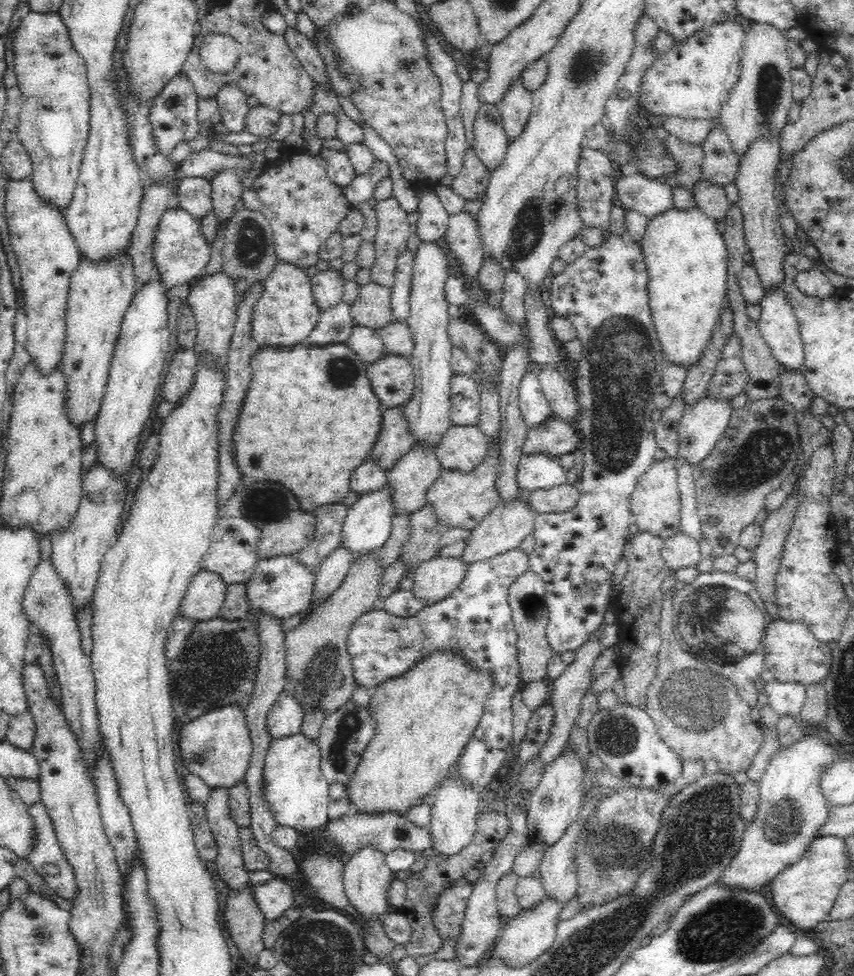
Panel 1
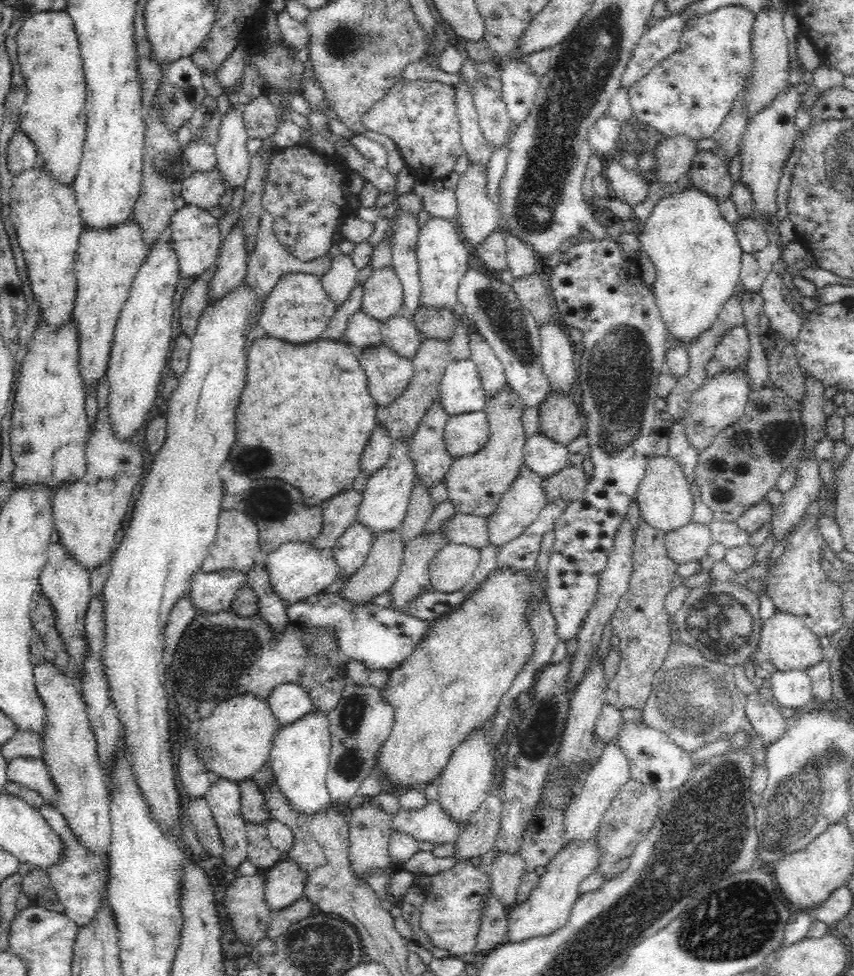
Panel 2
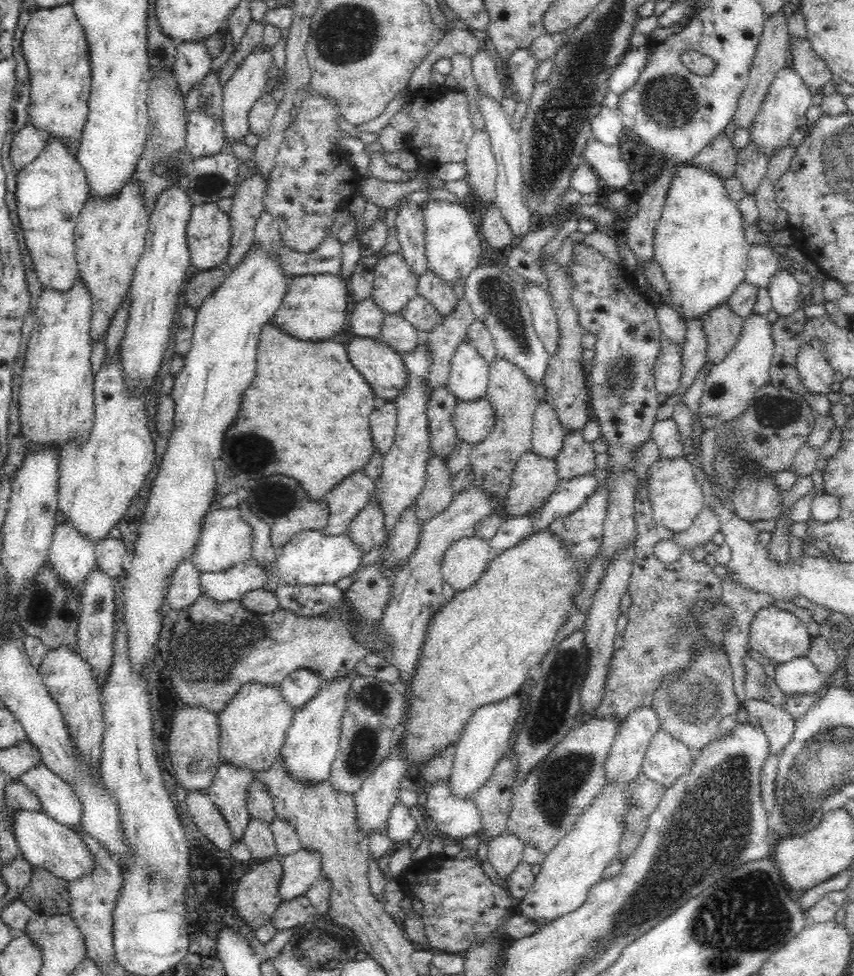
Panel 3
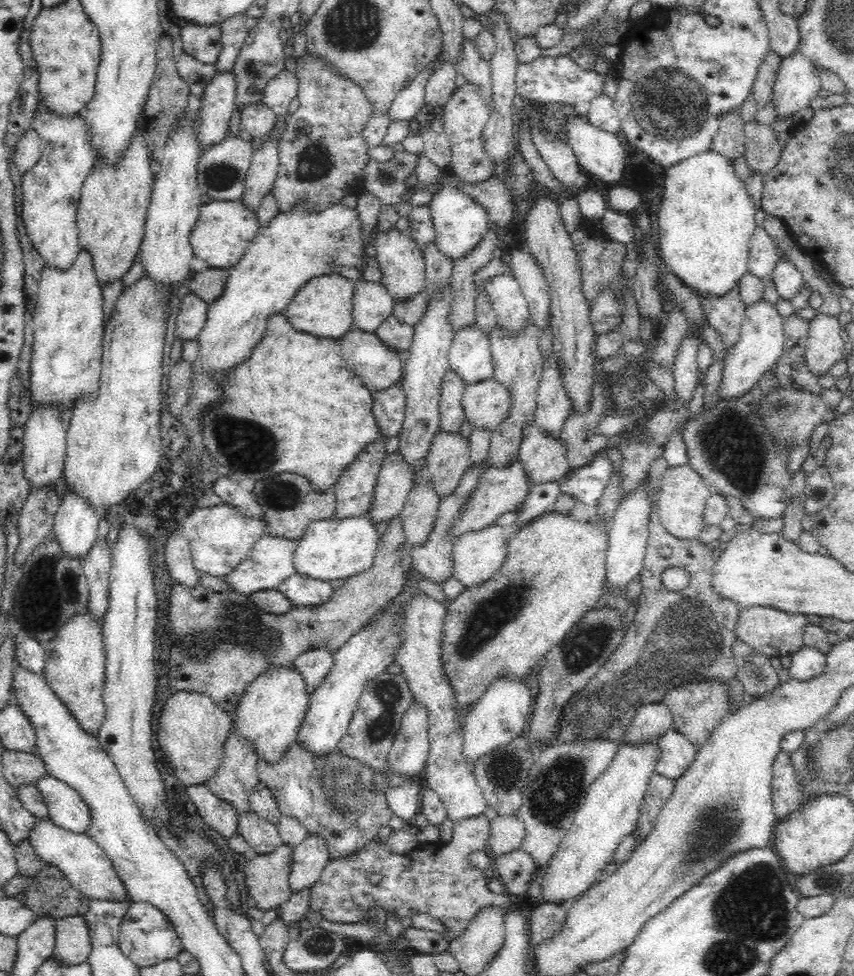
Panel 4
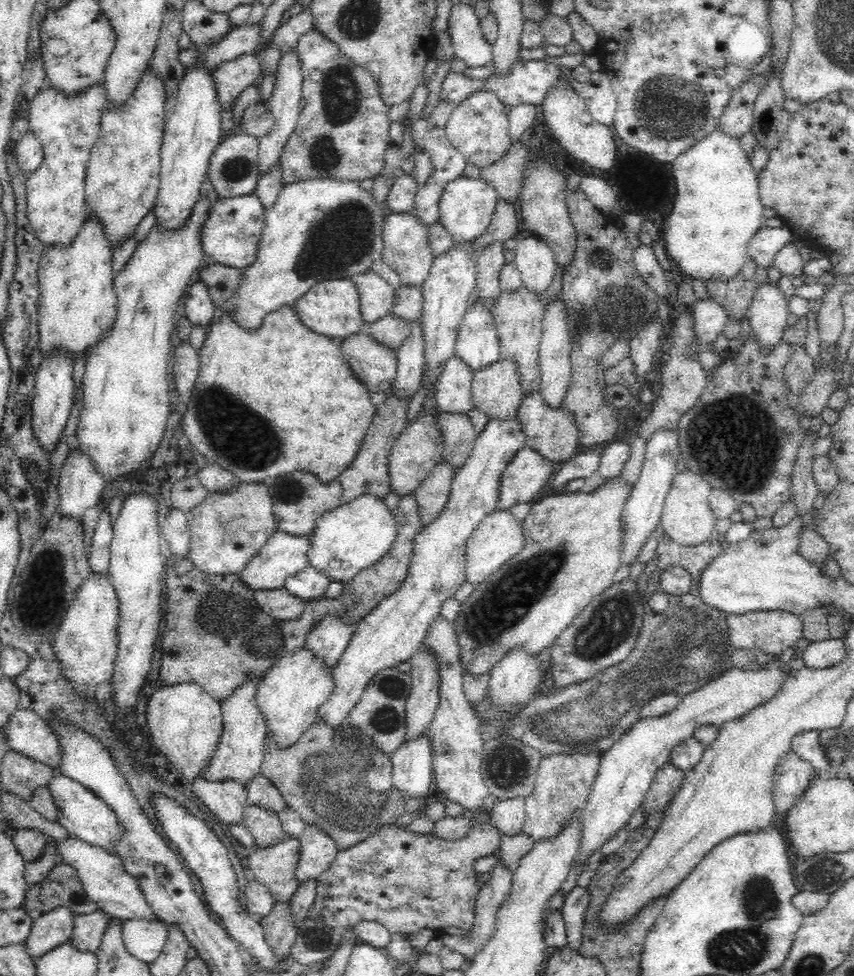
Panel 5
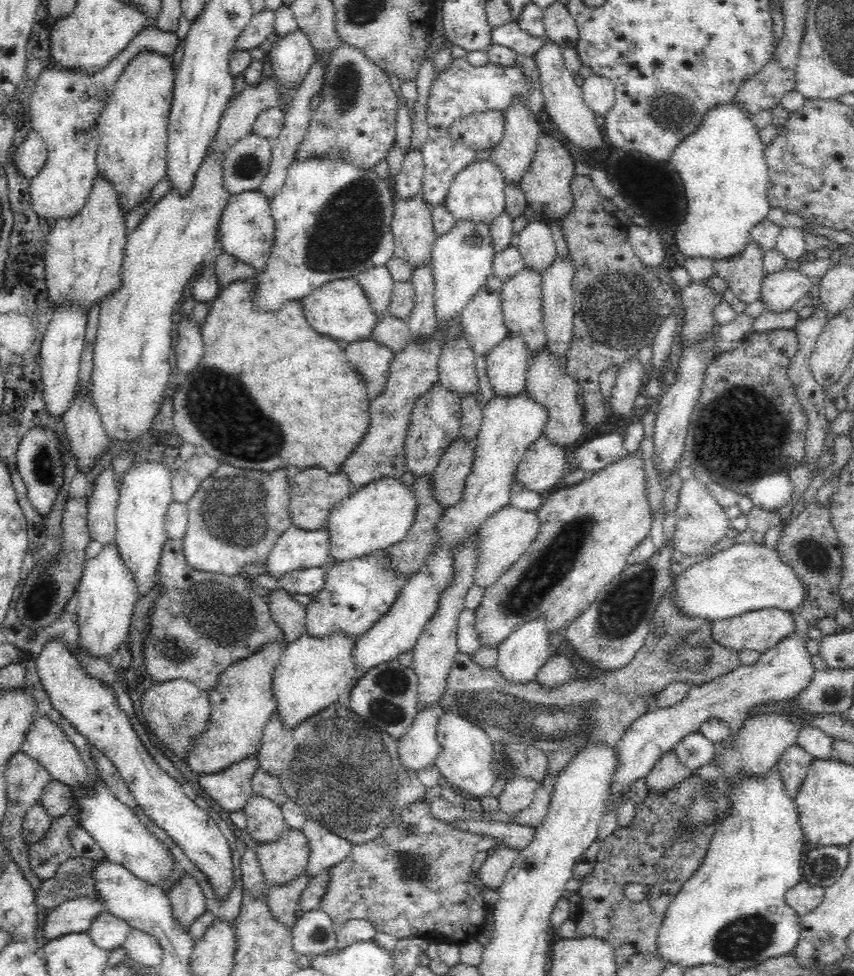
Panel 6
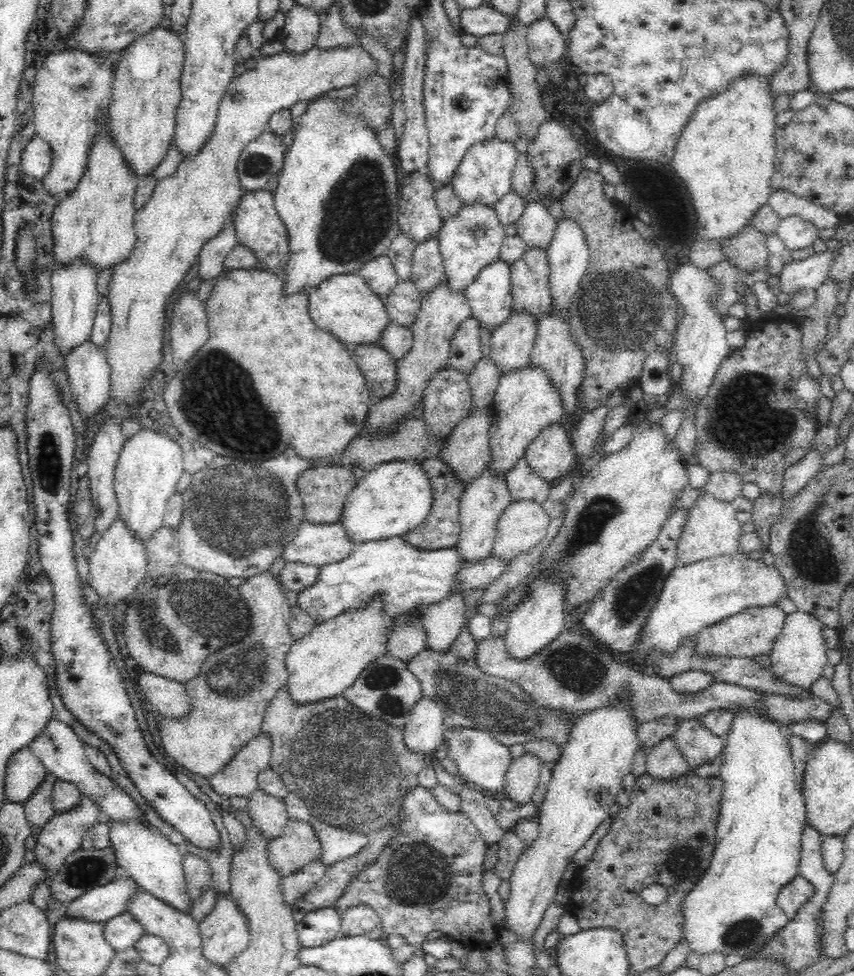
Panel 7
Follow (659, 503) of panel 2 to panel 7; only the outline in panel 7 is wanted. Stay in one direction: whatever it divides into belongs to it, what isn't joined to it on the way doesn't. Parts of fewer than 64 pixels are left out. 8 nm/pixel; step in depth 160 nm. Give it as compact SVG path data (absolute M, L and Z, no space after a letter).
M708 493L697 496L689 508L681 535L677 544L678 563L689 565L720 555L744 553L740 547L740 537L744 534L741 522L736 518L737 510L732 502L718 500Z

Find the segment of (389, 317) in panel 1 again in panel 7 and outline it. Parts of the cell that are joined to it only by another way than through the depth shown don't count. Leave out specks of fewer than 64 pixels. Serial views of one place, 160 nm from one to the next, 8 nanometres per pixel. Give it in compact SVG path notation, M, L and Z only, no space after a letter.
M412 172L401 175L399 185L400 232L420 244L438 234L443 226L435 201L435 184L429 174Z

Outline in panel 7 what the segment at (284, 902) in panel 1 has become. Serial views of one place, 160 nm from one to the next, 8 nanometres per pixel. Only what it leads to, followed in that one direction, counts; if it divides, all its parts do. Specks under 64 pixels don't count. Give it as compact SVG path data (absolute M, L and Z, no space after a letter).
M315 817L311 818L309 824L316 831L316 836L322 845L319 859L328 867L339 860L356 854L367 845L368 837L364 832L340 829Z

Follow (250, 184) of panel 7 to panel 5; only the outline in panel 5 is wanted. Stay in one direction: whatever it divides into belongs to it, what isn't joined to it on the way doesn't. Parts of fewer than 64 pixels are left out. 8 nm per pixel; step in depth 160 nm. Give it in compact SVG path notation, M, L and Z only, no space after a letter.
M242 133L224 140L213 152L209 160L207 174L214 185L219 198L232 198L255 192L261 177L258 164L259 138L251 134Z

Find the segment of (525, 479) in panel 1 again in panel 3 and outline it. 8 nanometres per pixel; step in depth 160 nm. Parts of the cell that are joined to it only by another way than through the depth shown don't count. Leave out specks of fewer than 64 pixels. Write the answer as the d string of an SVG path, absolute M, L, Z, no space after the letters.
M541 398L534 414L531 452L546 458L555 458L556 454L560 452L560 448L562 448L566 433L567 430L562 426L558 415L556 415L556 409L548 403L547 398Z

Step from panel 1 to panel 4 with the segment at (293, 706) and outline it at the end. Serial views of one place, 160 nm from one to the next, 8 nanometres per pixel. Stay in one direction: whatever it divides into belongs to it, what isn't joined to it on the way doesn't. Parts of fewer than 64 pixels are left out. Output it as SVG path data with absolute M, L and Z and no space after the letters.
M318 646L318 648L310 648L294 659L293 666L302 673L308 692L316 690L332 670L333 654L334 652L329 648Z

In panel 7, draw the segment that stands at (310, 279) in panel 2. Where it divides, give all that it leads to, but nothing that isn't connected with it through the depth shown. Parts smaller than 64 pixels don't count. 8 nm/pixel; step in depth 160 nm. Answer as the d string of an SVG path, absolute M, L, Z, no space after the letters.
M356 272L330 276L317 288L307 287L305 290L309 299L309 316L316 328L332 334L350 348L376 344L384 328L391 323L385 302Z

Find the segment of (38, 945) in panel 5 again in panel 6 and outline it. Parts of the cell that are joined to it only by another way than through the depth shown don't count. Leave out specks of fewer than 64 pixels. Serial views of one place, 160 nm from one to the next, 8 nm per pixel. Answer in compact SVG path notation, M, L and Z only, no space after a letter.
M100 896L74 898L64 901L60 906L54 907L44 922L44 938L48 940L60 938L64 934L70 934L70 932L84 932L87 931L92 924L92 921L101 913L106 912L104 901L100 899Z

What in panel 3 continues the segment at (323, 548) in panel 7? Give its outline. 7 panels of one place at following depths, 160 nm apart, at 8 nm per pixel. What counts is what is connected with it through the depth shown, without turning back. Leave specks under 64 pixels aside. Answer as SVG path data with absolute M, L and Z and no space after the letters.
M250 556L222 572L207 572L200 575L201 592L218 602L242 600L247 592L265 588L269 570L259 566Z

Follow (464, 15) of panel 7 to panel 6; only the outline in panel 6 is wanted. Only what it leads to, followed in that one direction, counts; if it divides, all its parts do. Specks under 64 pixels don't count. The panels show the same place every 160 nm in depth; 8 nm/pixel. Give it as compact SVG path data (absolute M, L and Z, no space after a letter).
M516 20L502 26L490 26L490 36L494 44L512 48L518 55L533 56L538 48L542 48L542 37L528 34Z

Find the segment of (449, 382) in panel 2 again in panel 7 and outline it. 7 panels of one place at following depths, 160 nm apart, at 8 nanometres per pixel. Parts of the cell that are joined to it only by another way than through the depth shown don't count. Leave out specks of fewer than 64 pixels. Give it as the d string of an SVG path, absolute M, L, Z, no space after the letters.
M499 257L484 266L466 288L466 299L472 316L482 323L482 329L494 331L499 328L514 308L512 266Z

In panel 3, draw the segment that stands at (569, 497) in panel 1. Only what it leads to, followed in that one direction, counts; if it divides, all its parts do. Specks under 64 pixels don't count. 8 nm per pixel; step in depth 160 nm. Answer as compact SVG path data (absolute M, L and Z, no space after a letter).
M568 430L560 452L556 454L559 480L570 480L574 476L588 474L596 468L596 454L592 442L588 442L582 430Z

